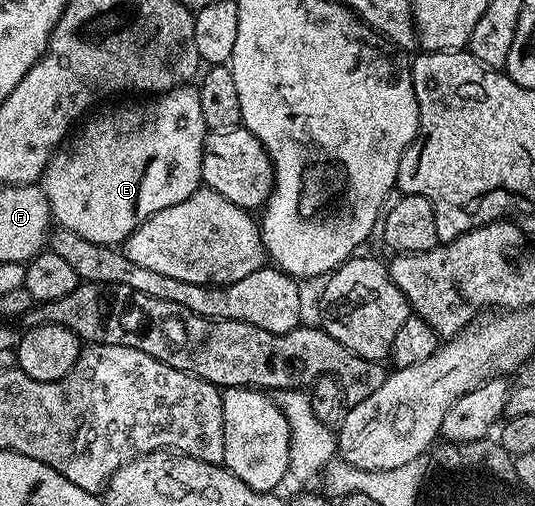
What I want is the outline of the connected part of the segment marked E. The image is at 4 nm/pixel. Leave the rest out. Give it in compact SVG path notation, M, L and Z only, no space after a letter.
M192 84L180 85L169 93L138 101L141 101L138 105L129 105L126 109L109 109L99 114L94 121L86 120L76 130L77 138L75 133L68 142L69 149L67 145L54 153L39 182L41 190L47 195L52 220L60 228L75 231L75 235L91 243L120 246L133 234L135 227L151 219L155 211L183 203L183 199L203 185L201 152L207 130L203 123L203 107L199 107L197 88Z

